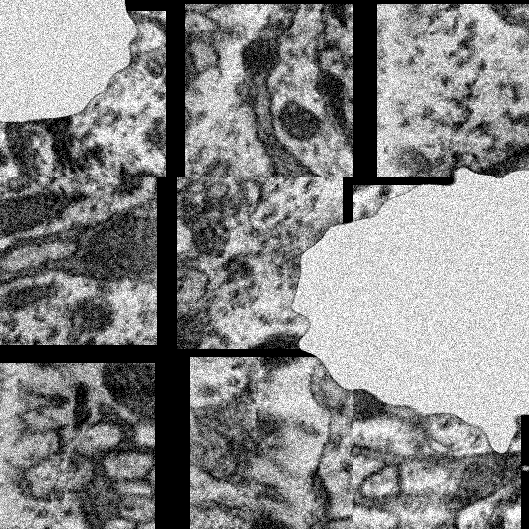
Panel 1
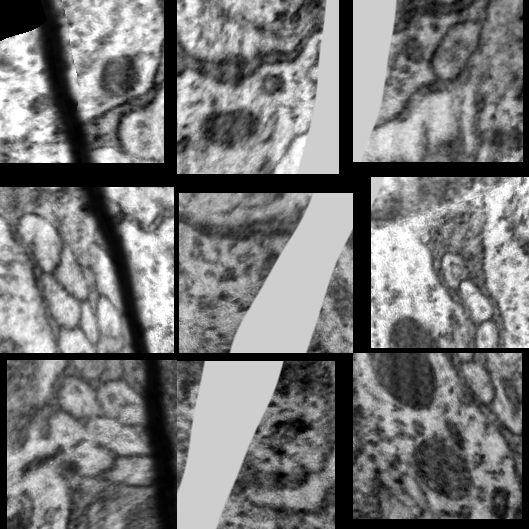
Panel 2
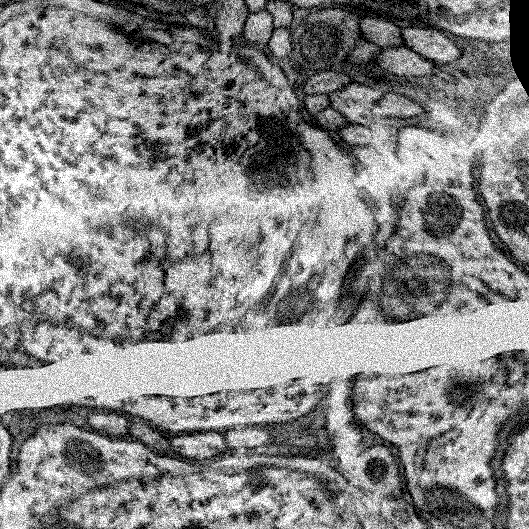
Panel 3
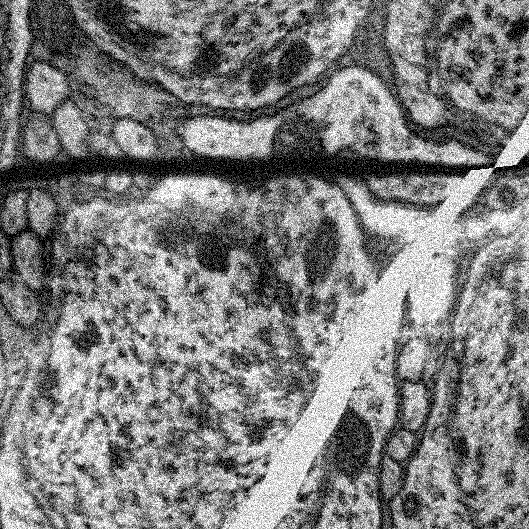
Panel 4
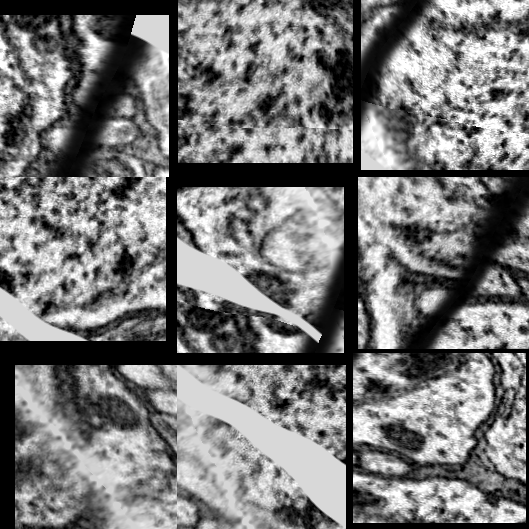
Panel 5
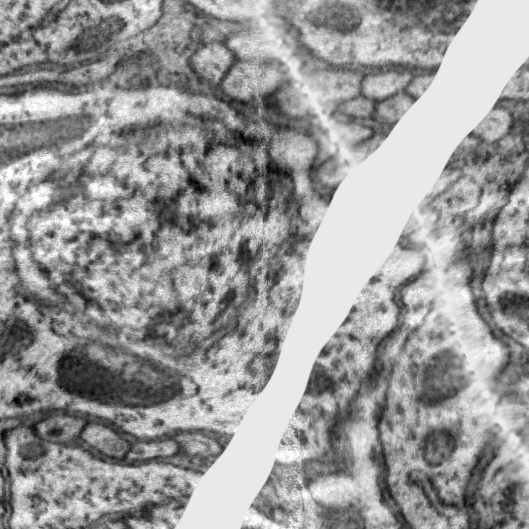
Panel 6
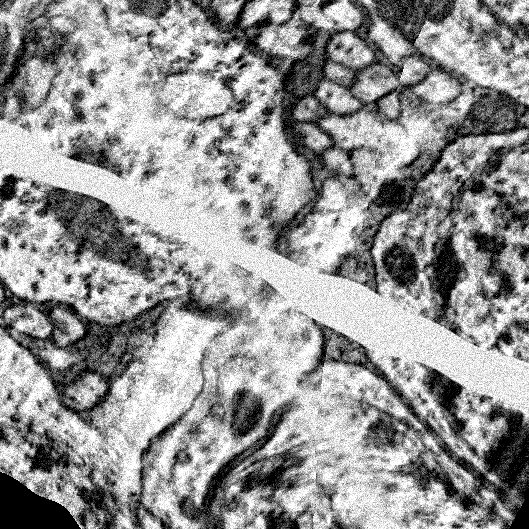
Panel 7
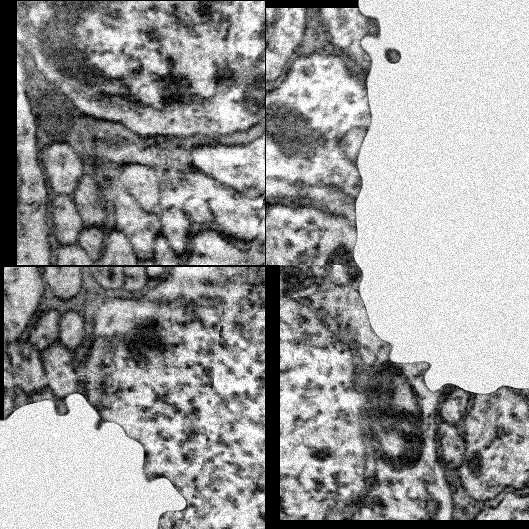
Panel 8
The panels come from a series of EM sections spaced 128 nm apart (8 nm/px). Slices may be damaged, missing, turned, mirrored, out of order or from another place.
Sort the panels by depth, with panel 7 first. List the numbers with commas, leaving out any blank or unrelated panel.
7, 1, 2, 6, 8, 4, 5, 3

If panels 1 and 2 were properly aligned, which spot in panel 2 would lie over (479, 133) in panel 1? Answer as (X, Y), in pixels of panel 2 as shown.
(217, 278)

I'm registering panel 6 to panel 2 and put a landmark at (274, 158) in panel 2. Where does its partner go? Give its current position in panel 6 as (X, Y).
(371, 441)

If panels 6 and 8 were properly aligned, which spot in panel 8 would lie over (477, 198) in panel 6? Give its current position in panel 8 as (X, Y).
(150, 177)

